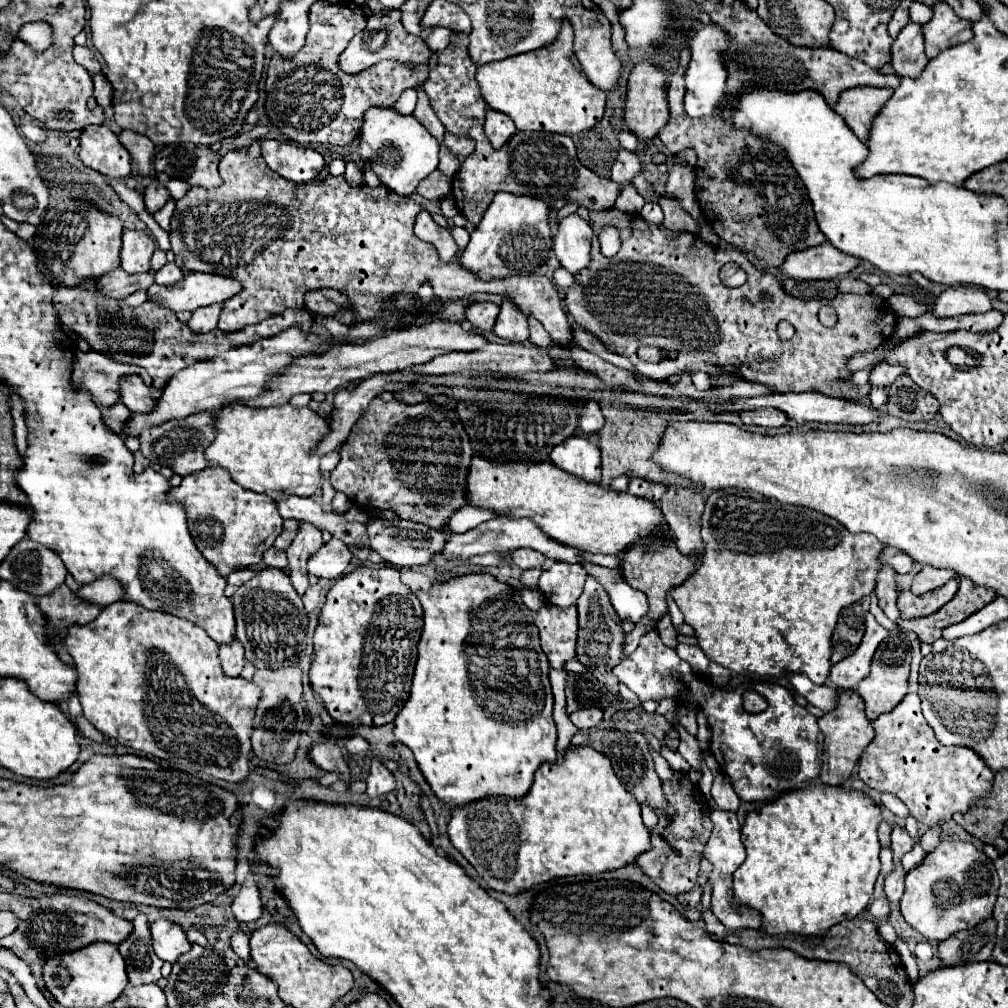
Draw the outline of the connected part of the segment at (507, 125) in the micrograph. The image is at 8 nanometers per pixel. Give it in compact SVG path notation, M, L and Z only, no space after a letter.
M488 109L484 131L486 131L486 137L490 139L490 143L498 149L500 145L504 145L504 141L508 141L508 137L512 137L516 133L516 127L512 125L512 119L508 115Z

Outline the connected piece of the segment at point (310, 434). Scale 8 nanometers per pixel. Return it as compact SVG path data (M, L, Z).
M226 405L220 415L214 421L214 433L216 439L208 445L204 451L204 457L208 459L208 465L220 465L226 469L232 479L242 485L244 489L252 489L258 493L266 493L274 501L280 501L288 495L300 495L300 497L312 497L320 485L322 485L322 473L320 473L320 457L310 455L310 449L318 443L318 439L328 431L328 423L324 417L318 417L308 407L296 409L292 405L282 407L258 407L252 409L248 405Z

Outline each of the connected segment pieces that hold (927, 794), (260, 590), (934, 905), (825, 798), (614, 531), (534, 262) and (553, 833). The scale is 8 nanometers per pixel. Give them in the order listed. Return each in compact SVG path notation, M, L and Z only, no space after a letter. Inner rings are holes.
M908 693L904 697L904 701L900 701L900 705L896 705L896 709L880 715L876 721L872 721L872 725L874 725L876 735L874 735L872 743L866 747L864 755L860 757L858 775L868 787L872 787L876 791L888 791L888 793L898 795L910 809L910 815L916 817L916 821L920 821L928 827L936 825L938 819L948 821L956 811L970 809L972 803L988 797L988 793L992 791L994 773L974 749L968 749L962 745L946 747L936 739L936 733L932 731L932 727L926 723L926 719L922 715L922 701L920 701L918 693Z
M274 567L256 569L254 577L232 595L232 603L236 615L236 635L246 649L246 659L258 669L282 669L294 665L296 657L306 647L308 617L302 597L292 587L288 573Z
M942 839L940 845L932 853L928 853L916 869L906 873L906 891L900 901L900 913L926 939L944 941L948 939L948 935L958 933L960 929L970 929L978 925L984 917L990 917L996 903L996 891L998 891L998 873L994 869L992 859L988 859L988 855L982 849L978 849L970 841Z
M816 785L816 787L808 787L808 789L796 789L796 791L788 791L782 797L778 797L772 803L764 803L762 807L750 811L746 815L746 823L742 827L742 843L746 847L746 861L736 869L734 873L734 897L738 903L750 905L754 909L758 909L764 915L764 931L770 935L780 935L780 933L800 933L800 935L822 935L828 927L844 921L844 919L852 919L858 913L862 913L870 899L872 899L872 889L880 871L880 861L878 861L878 853L880 853L880 843L878 843L878 825L882 821L882 809L880 805L864 791L860 789L846 789L842 785L838 787L828 787L828 785Z
M474 455L466 475L466 503L490 509L498 517L532 519L550 539L578 551L620 555L646 535L672 535L660 509L630 493L616 493L570 477L550 461L496 463Z
M498 193L484 213L480 225L470 235L468 247L458 255L458 263L480 279L506 279L538 271L550 253L552 233L548 227L548 205L530 197ZM522 227L522 229L520 229Z
M568 747L562 755L562 759L558 759L556 763L542 763L540 769L536 771L536 777L534 777L534 783L530 787L530 791L520 797L520 799L514 799L514 797L486 797L486 799L478 799L478 801L472 801L472 803L466 803L466 805L458 805L458 809L452 811L452 819L448 823L448 835L450 835L450 841L452 845L472 863L472 867L478 871L478 875L496 891L504 891L504 893L520 893L524 889L530 889L532 885L536 883L542 883L542 881L550 881L552 877L564 877L564 875L598 875L602 871L608 871L608 869L618 869L618 867L624 867L628 863L632 863L640 853L648 851L650 849L650 833L646 831L642 819L640 819L640 805L636 805L636 799L624 789L624 785L620 783L620 779L616 777L612 765L610 765L610 759L596 751L594 747Z

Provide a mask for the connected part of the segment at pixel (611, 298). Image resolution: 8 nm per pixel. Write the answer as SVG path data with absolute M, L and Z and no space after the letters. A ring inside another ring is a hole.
M608 209L606 213L590 213L594 239L592 239L592 265L576 273L576 285L566 289L566 309L574 317L574 321L596 335L608 351L630 359L642 375L652 379L668 379L674 373L684 371L704 371L708 375L736 373L744 375L748 381L770 385L774 391L820 391L830 397L844 399L862 399L868 395L870 387L852 387L852 385L836 385L838 379L850 377L844 369L846 359L856 351L868 351L880 345L884 339L892 335L896 325L894 313L888 309L888 303L876 295L842 295L838 293L832 301L802 301L792 295L786 295L778 279L770 273L762 273L752 267L752 263L732 247L712 247L700 241L698 235L692 233L676 233L666 229L664 225L646 223L640 215L620 213L618 209ZM614 225L620 233L622 247L614 257L604 257L598 245L598 233L606 227ZM724 263L744 263L744 271L748 273L748 281L740 289L730 289L720 281L720 269ZM762 293L772 295L772 303L762 301ZM830 305L838 313L838 325L826 329L818 321L818 309ZM786 319L796 327L792 341L780 341L776 335L776 325ZM642 345L652 345L656 349L672 349L676 351L674 365L668 361L652 363L652 367L638 357L638 349Z

